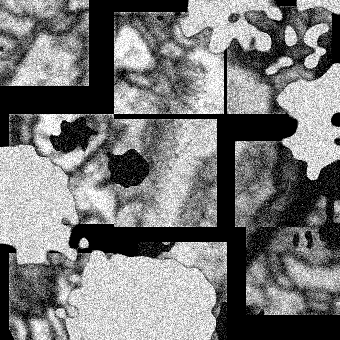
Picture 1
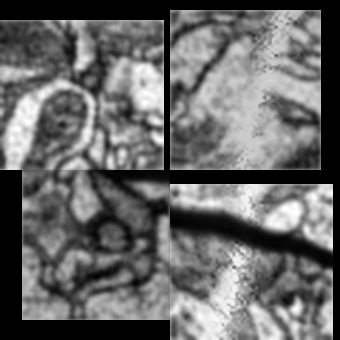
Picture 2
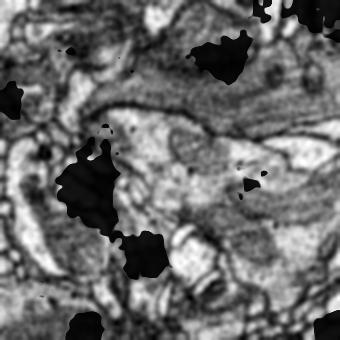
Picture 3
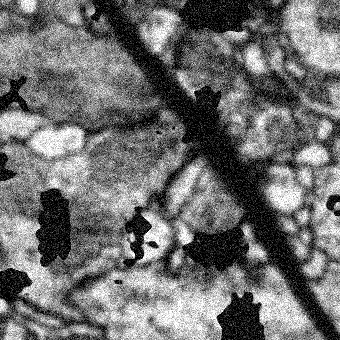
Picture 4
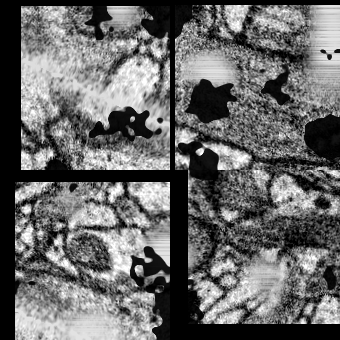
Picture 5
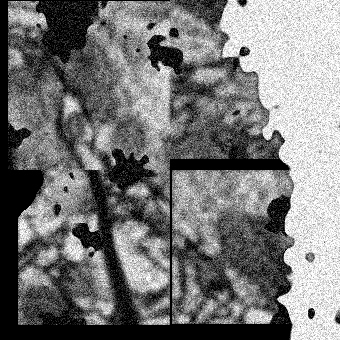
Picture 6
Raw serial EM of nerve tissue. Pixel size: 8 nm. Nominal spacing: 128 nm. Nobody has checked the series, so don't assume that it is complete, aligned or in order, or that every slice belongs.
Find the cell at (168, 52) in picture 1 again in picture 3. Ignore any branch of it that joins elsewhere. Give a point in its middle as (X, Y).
(61, 138)

